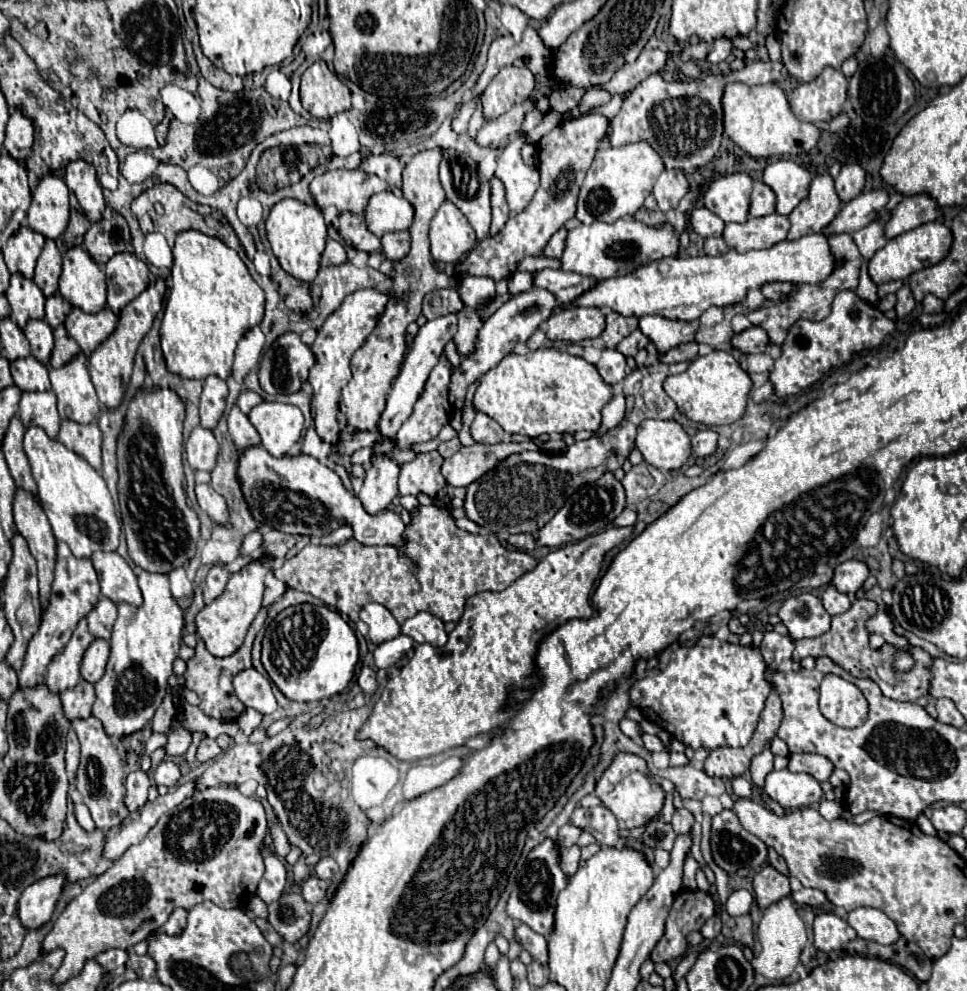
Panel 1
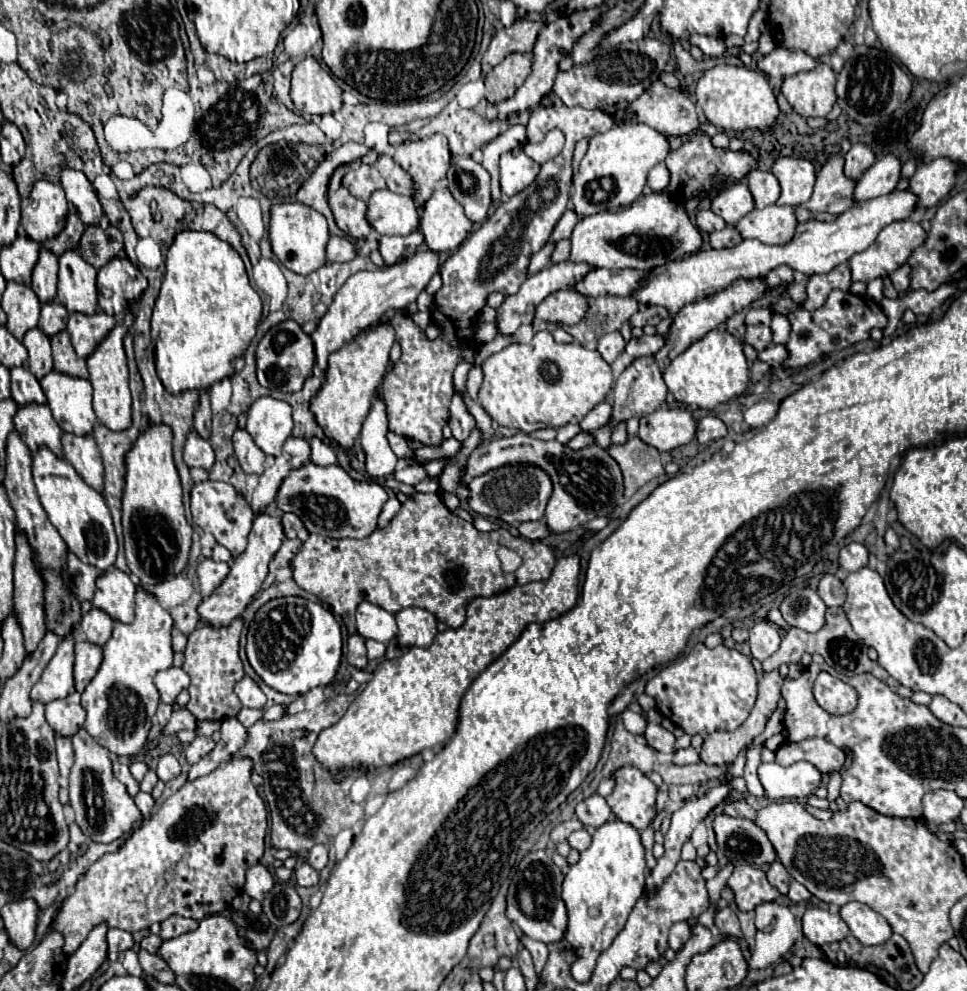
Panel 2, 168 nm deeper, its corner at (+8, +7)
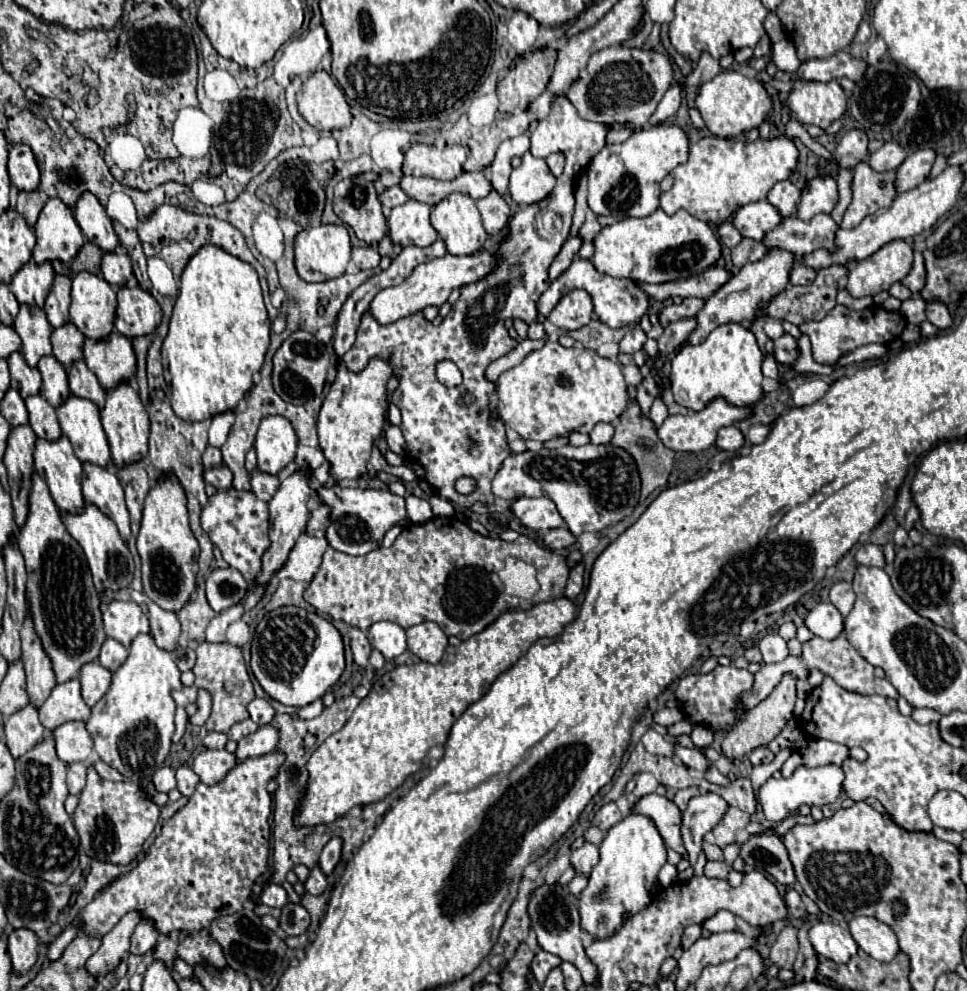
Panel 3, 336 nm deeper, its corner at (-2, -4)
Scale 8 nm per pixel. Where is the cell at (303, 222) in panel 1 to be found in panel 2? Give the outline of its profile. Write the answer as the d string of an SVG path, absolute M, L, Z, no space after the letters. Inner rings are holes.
M277 203L277 205L273 205L269 239L271 239L271 247L273 247L275 257L293 273L309 275L311 271L315 271L327 263L327 259L325 259L325 245L329 241L327 219L303 203Z

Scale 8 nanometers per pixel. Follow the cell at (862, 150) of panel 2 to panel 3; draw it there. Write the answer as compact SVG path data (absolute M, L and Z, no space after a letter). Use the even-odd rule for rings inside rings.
M885 142L877 152L873 152L867 160L867 164L875 172L887 172L895 170L905 160L905 152L899 148L897 142Z

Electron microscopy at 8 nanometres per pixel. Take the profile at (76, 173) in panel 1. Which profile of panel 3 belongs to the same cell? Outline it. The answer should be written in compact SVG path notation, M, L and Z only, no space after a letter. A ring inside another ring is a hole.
M83 192L81 198L75 204L75 220L83 232L83 236L97 244L105 252L113 252L119 246L119 238L113 230L111 218L107 218L107 212L103 204L97 200L95 194Z

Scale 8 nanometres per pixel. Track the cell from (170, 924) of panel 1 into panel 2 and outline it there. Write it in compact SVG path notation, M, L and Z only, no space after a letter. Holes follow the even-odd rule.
M171 915L169 919L165 919L161 923L161 939L167 941L167 939L175 939L183 933L189 933L193 929L197 929L199 923L195 919L185 919L185 917L179 917L179 915Z

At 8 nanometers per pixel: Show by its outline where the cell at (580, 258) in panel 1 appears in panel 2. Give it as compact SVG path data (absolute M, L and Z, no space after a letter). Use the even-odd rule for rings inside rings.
M651 193L641 195L629 209L603 211L583 217L571 235L571 261L585 261L591 267L607 269L653 269L669 261L681 261L683 257L701 249L703 237L691 223L685 207L671 195Z

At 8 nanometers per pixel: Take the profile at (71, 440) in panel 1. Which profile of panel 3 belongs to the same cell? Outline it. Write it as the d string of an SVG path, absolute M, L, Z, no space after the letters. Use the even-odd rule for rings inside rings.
M91 462L83 464L83 498L103 510L119 528L123 540L129 538L129 512L125 506L123 486L111 468L101 468Z

